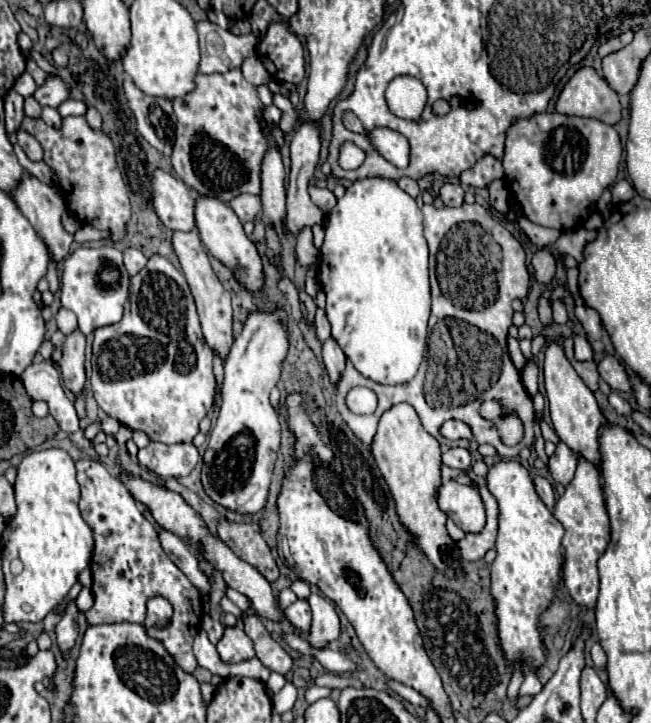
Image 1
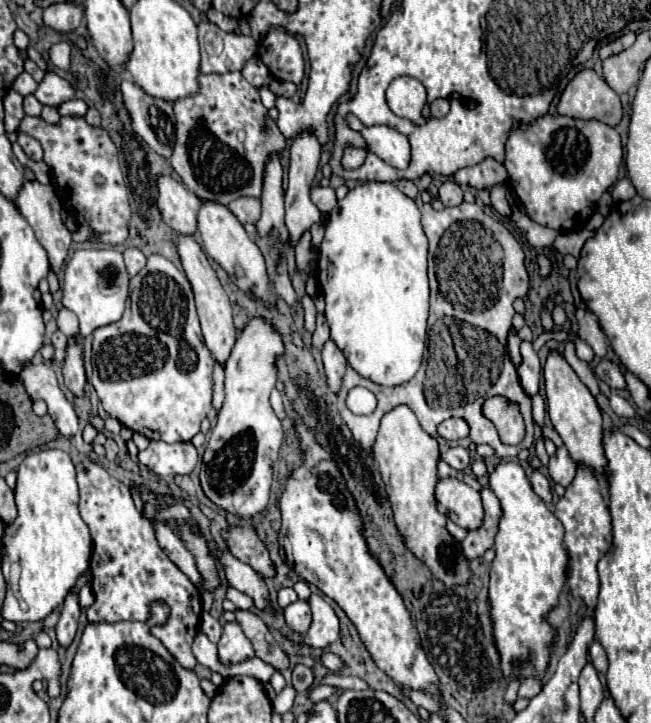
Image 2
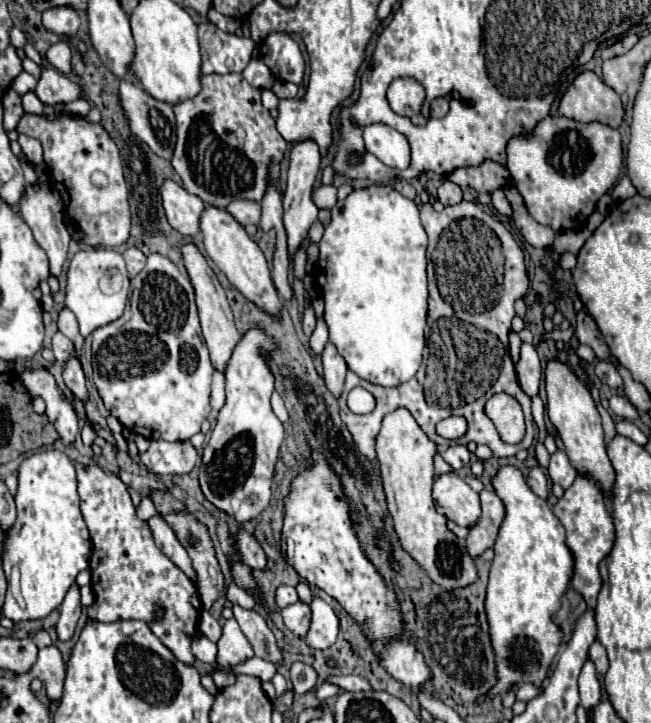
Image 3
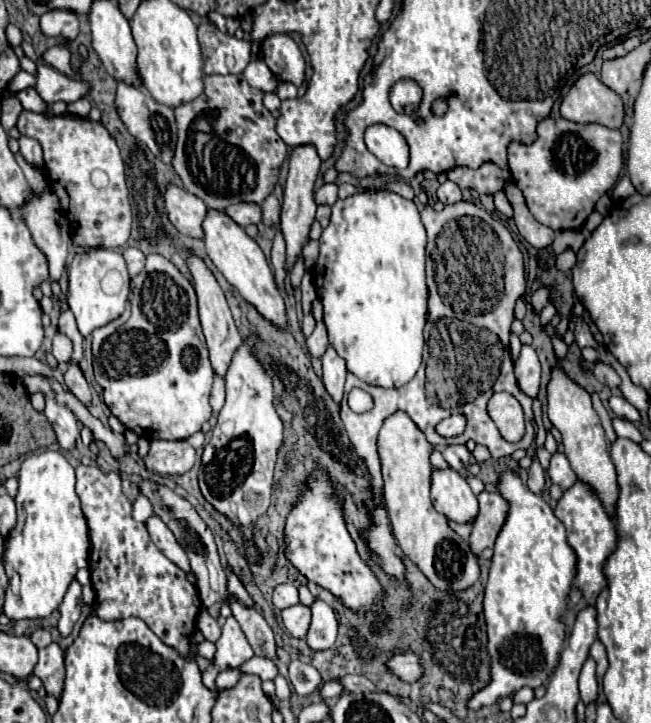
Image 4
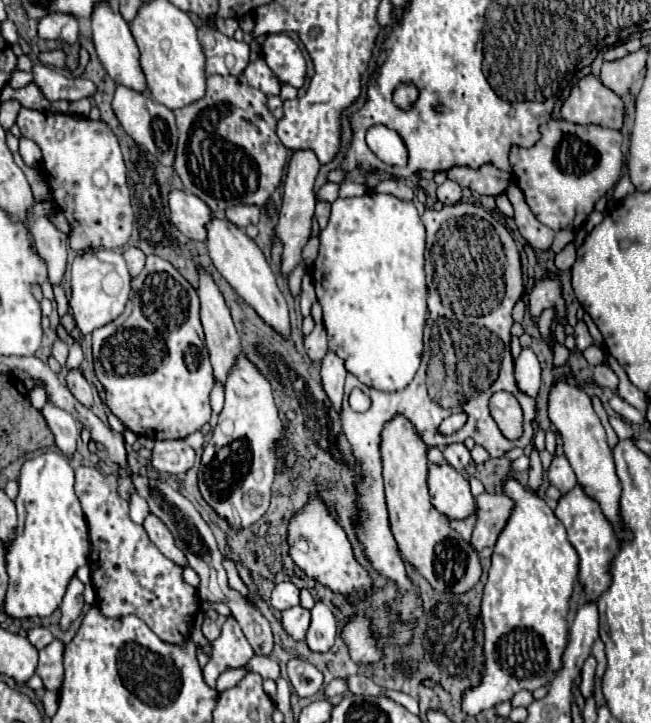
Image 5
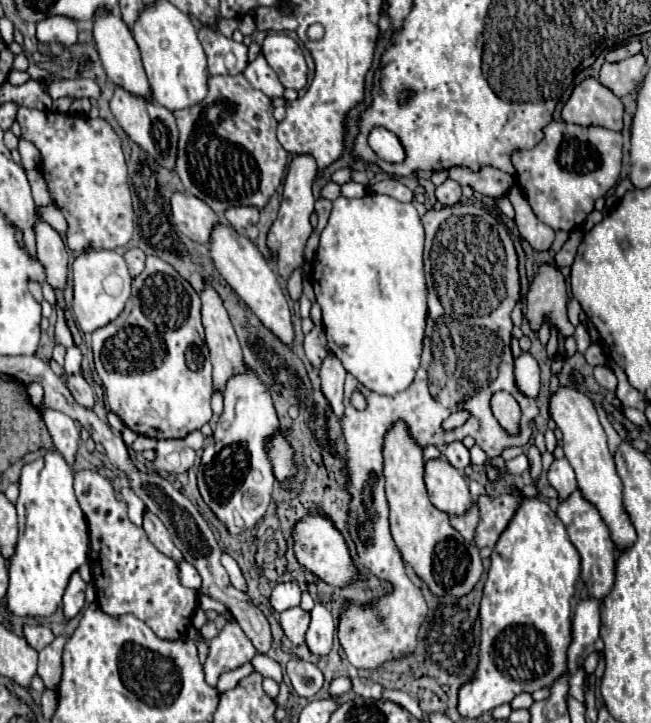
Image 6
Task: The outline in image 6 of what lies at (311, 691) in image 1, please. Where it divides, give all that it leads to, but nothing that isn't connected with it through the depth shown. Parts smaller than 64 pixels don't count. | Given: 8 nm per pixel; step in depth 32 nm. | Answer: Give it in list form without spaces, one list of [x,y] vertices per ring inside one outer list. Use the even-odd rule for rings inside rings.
[[[336,678],[336,680],[332,680],[332,684],[328,688],[330,696],[342,696],[346,692],[350,692],[350,678]]]

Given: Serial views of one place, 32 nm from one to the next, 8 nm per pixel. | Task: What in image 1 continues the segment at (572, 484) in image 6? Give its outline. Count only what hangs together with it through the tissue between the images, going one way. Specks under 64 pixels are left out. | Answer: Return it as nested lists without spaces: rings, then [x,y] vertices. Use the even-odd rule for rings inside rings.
[[[558,442],[554,456],[550,456],[548,468],[550,468],[552,478],[554,478],[558,484],[564,484],[564,486],[566,486],[566,484],[574,478],[576,454],[574,454],[564,442]]]

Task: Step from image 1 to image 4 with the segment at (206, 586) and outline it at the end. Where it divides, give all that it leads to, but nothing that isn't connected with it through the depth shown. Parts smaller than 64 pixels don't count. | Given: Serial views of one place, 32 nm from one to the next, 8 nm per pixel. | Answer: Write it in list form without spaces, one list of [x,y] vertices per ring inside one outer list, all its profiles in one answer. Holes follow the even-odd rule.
[[[150,516],[146,520],[146,528],[150,532],[152,542],[162,550],[162,554],[166,558],[170,558],[178,568],[182,568],[186,574],[190,574],[190,564],[188,564],[188,556],[186,552],[180,548],[180,544],[176,544],[176,538],[172,536],[172,530],[158,518],[158,516]]]

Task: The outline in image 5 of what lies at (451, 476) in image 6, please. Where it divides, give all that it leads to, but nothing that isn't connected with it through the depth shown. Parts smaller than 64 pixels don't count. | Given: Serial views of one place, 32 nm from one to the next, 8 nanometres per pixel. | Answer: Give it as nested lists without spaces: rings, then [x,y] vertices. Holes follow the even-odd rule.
[[[430,464],[428,488],[434,508],[446,514],[450,520],[466,520],[478,510],[468,480],[448,464]]]

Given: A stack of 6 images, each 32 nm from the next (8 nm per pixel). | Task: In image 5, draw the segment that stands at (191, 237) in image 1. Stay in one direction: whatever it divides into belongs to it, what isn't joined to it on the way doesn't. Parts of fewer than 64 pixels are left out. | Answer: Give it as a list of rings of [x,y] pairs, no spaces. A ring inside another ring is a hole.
[[[196,264],[196,274],[198,274],[198,298],[200,298],[200,320],[204,326],[204,334],[206,334],[206,346],[210,352],[210,360],[212,360],[212,368],[214,368],[214,378],[220,382],[226,382],[226,376],[236,360],[236,356],[240,354],[242,346],[240,346],[240,336],[234,328],[230,310],[224,302],[224,296],[220,292],[220,288],[216,286],[212,274],[208,274],[200,264]]]

